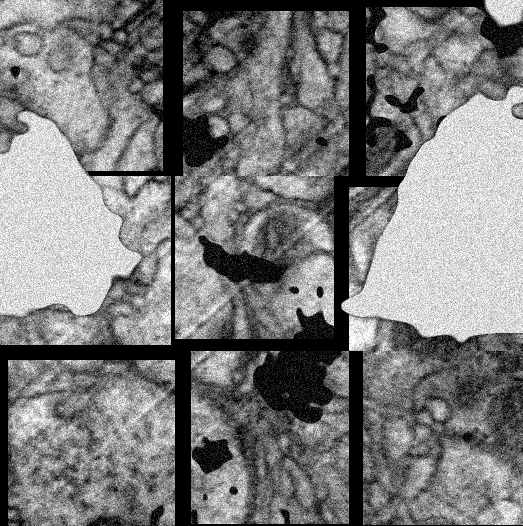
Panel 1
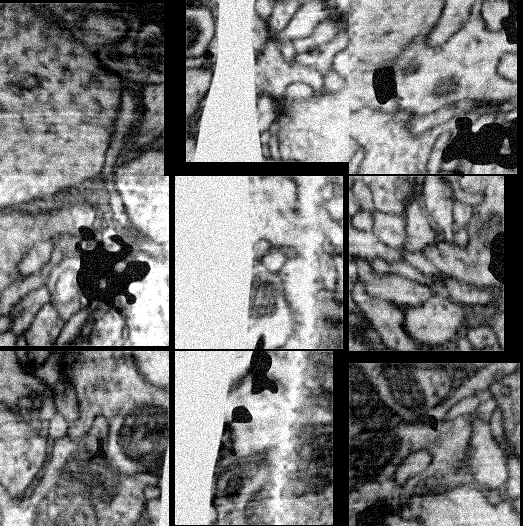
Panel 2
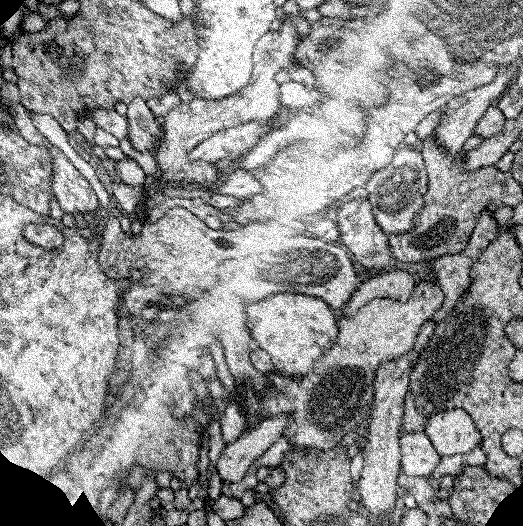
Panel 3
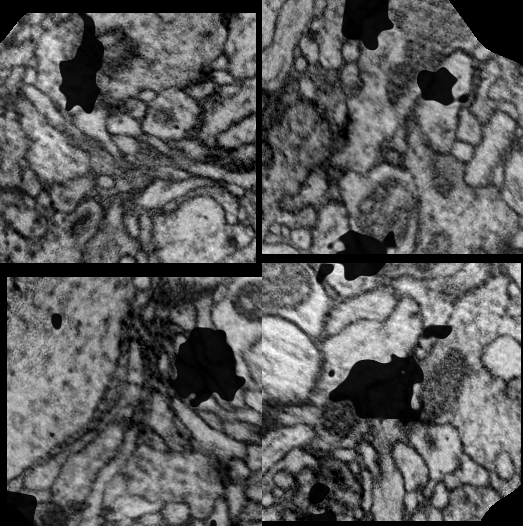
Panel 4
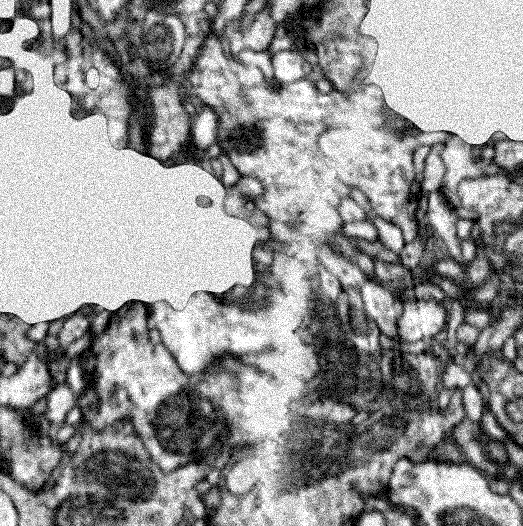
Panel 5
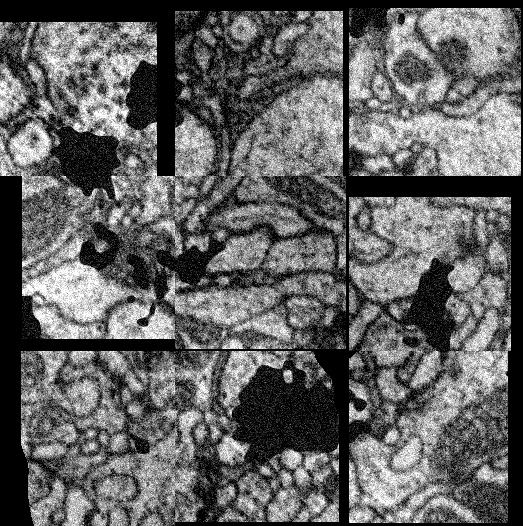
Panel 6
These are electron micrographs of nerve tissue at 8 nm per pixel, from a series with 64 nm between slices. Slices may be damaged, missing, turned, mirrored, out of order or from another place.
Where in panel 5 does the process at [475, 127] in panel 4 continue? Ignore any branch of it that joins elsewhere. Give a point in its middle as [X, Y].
[467, 334]

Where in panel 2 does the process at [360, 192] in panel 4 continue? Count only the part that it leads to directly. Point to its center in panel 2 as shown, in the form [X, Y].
[400, 291]

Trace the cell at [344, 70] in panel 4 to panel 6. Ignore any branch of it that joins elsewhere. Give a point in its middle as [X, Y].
[271, 323]

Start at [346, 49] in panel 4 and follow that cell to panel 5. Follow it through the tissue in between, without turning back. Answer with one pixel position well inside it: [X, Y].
[464, 226]

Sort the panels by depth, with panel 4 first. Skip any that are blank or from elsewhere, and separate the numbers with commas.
4, 3, 1, 6, 2, 5

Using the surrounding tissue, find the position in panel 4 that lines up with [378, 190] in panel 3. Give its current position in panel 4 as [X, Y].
[359, 206]

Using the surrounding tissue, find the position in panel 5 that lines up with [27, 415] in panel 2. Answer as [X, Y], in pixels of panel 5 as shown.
[49, 417]

